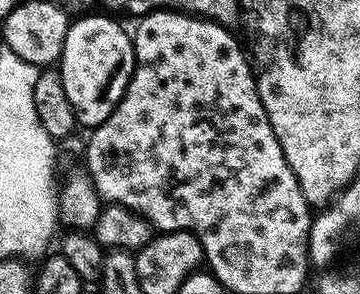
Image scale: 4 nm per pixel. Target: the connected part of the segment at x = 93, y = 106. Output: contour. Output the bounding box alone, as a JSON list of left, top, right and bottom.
[58,17,136,127]

